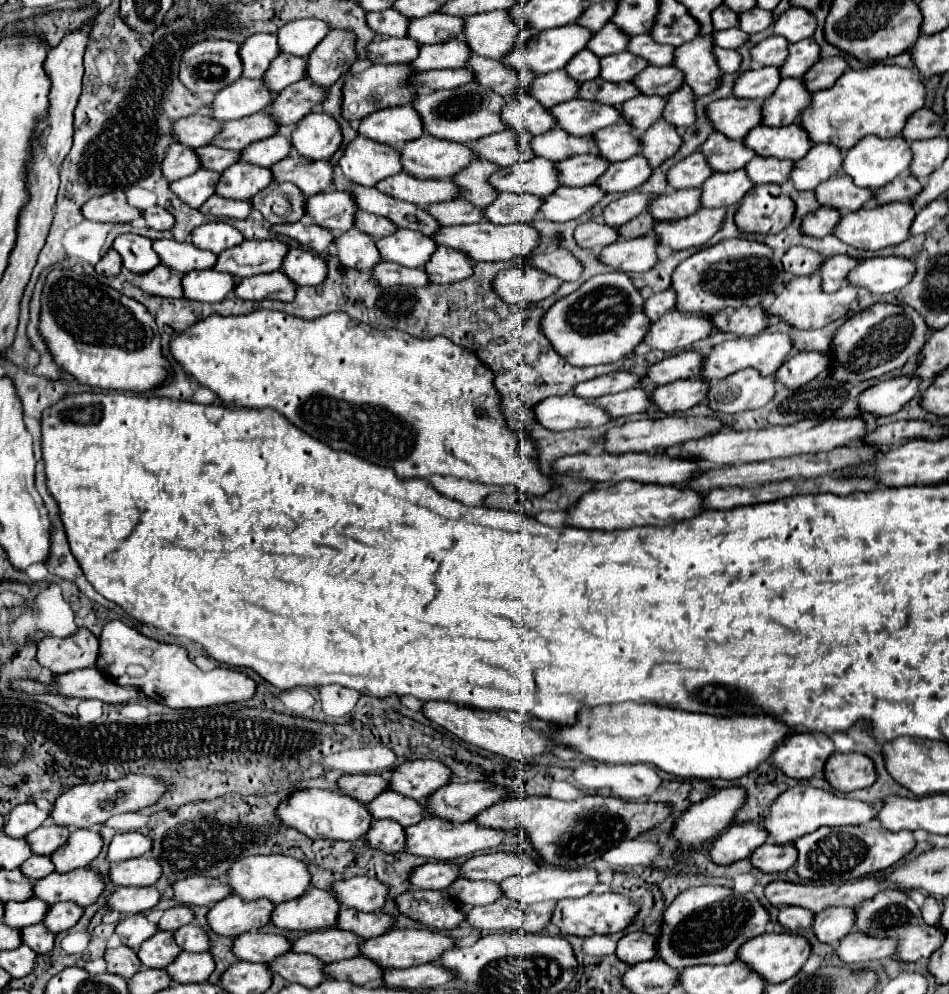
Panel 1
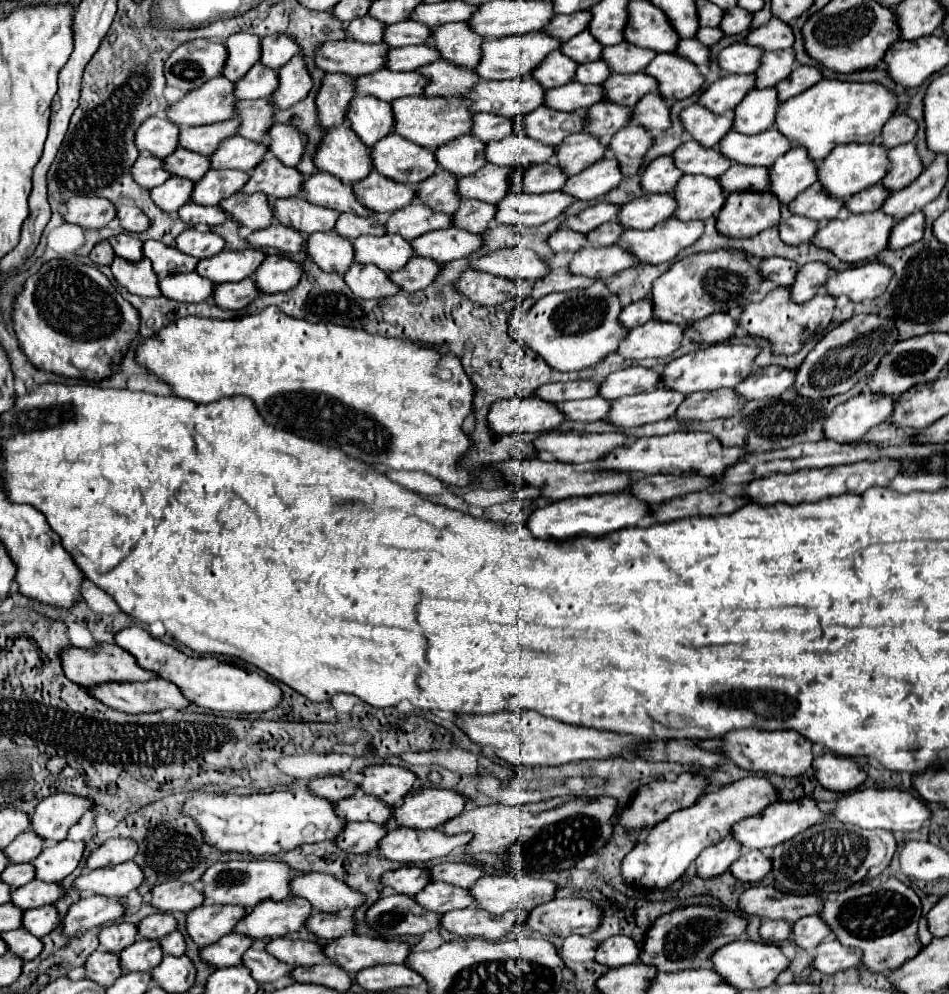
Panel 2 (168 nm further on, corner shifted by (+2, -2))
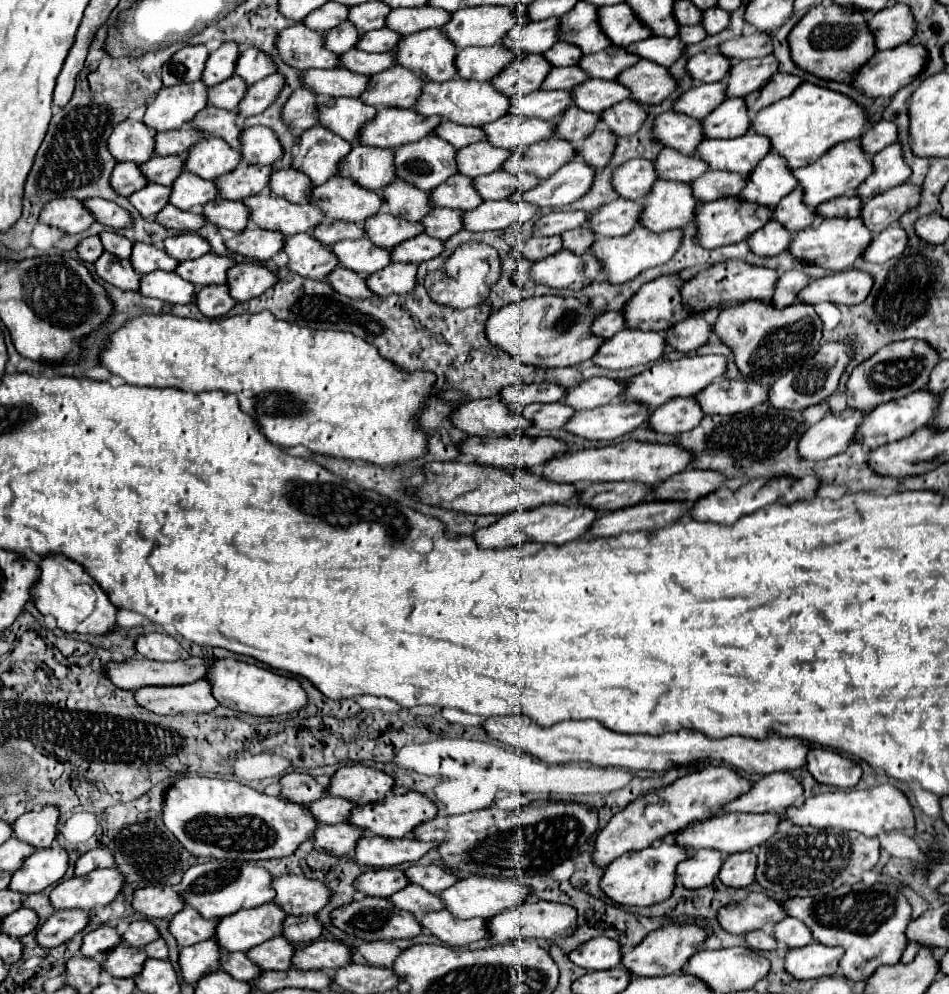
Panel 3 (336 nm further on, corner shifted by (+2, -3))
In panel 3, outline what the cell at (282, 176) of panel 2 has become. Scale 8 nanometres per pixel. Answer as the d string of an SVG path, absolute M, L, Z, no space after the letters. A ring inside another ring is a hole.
M240 162L238 168L232 172L218 176L214 180L220 198L226 200L244 200L250 194L258 194L266 190L266 180L270 180L270 166L250 166L246 162Z

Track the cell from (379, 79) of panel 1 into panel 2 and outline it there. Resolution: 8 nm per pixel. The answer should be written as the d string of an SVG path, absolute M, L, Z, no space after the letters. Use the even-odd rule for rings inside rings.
M328 73L316 97L318 119L324 127L334 127L344 123L350 101L356 95L354 77L346 73Z

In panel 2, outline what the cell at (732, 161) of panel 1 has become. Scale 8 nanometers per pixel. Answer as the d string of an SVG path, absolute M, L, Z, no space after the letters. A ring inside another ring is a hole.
M686 137L682 147L674 151L674 161L680 171L706 177L720 177L732 165L732 161L720 151L702 147L702 143L694 143L690 137Z

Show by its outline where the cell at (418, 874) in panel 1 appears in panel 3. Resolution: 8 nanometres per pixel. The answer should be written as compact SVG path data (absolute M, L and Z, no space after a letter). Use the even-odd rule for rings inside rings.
M380 868L380 870L366 870L354 880L354 888L366 896L390 898L394 892L402 890L408 880L402 876L402 870L394 868Z

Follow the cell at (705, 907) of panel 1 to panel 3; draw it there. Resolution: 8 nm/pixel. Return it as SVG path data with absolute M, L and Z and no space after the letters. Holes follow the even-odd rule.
M668 924L666 928L660 928L652 936L646 936L642 944L638 944L634 950L622 954L622 966L634 976L666 976L680 972L686 966L686 960L702 948L706 940L706 930L696 924Z

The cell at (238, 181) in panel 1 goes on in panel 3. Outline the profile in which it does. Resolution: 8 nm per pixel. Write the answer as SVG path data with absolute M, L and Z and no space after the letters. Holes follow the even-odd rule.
M182 172L174 184L172 184L172 192L168 202L180 210L190 210L204 206L206 202L214 200L218 196L218 190L214 188L212 180L202 180L190 172Z

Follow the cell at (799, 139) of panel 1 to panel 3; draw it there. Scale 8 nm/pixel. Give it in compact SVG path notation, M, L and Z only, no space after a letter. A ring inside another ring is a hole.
M746 132L732 140L702 140L696 154L710 166L710 170L726 170L748 176L750 168L754 168L768 150L770 142L764 136Z

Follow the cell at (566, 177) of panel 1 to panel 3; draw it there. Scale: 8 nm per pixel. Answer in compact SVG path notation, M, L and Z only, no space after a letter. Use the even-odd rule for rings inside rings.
M490 172L484 176L476 176L472 186L484 200L504 200L510 198L518 190L526 190L538 184L534 176L510 176L508 172ZM492 194L492 196L486 196ZM500 194L500 196L494 196Z

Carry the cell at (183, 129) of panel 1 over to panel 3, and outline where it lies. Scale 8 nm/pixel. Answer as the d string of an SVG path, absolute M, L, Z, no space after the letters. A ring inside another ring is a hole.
M136 120L120 122L108 138L108 152L116 162L142 164L152 156L150 146L154 146L154 132Z

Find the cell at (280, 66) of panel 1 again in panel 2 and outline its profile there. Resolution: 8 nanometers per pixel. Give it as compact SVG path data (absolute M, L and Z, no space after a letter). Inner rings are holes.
M256 63L238 83L236 83L238 99L264 99L270 97L278 89L278 71L266 67L264 63Z

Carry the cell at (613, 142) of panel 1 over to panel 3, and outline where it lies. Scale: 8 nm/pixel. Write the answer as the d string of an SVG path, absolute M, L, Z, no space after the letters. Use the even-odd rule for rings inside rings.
M554 136L552 140L540 140L522 152L514 150L512 156L502 164L502 170L518 176L534 174L538 180L542 180L550 176L550 172L556 172L562 164L570 162L574 156L574 146Z

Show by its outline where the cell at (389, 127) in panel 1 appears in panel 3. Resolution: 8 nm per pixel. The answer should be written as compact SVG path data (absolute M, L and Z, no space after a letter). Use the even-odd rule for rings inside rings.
M332 98L326 104L316 106L318 120L324 128L332 130L340 138L354 144L354 136L358 136L358 128L374 116L376 108L370 108L368 104L362 104L358 98Z

